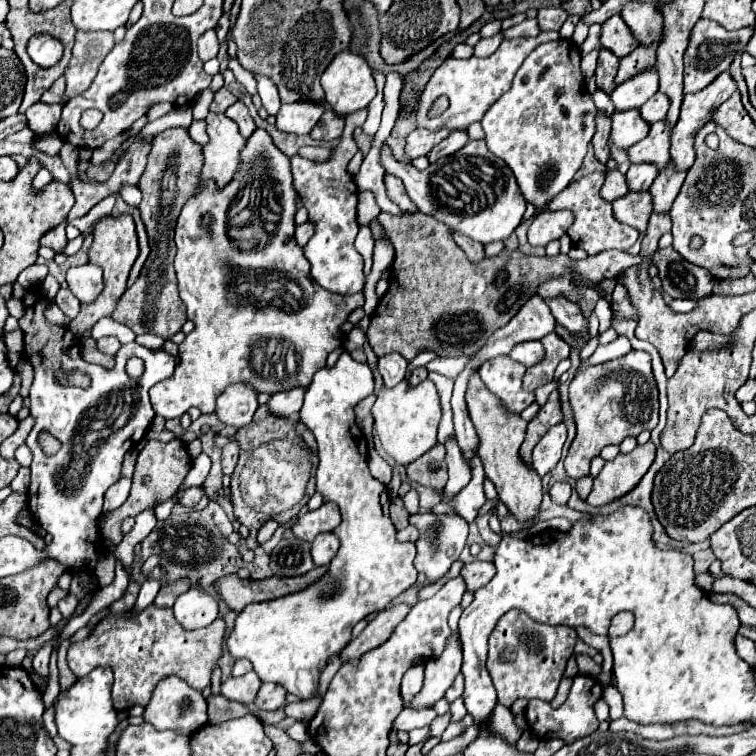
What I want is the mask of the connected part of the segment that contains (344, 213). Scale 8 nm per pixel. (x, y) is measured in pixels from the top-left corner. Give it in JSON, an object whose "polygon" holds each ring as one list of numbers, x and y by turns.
{"polygon":[[359,109,345,117,345,131,339,137,339,145,333,147,331,157,327,161,309,161,301,155,291,157,293,171,293,187,299,193,301,205,307,207,309,219,315,221,315,235,303,247,305,257,311,263,311,277,325,289,341,295,351,295,363,289,363,257,355,249,355,237,359,231,357,223,357,201,359,189,353,181,353,175,347,171,351,157,357,153,357,143,353,141,353,131,361,127,367,119,367,109]]}

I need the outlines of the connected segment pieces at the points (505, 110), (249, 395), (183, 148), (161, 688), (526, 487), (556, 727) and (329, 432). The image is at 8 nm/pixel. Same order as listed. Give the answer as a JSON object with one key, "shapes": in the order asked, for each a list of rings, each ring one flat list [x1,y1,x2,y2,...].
{"shapes":[[[569,39,539,45,519,67,511,89,481,119,489,151,513,169,523,197,537,209,571,183,595,133,597,107,585,91,579,61,579,49]],[[229,385,217,397,215,413,221,423,241,429,251,423,257,407,257,393,249,385]],[[175,127,159,133,153,139,153,149,148,155,145,173,139,179,139,189,143,193,143,201,139,205,141,217,147,227,151,253,145,261,145,267,139,279,129,287,119,299,113,319,139,333,155,333,163,339,171,339,177,331,181,331,187,321,187,309,179,299,177,279,173,269,175,259,175,221,189,197,195,195,201,183,203,169,203,147,195,143,185,127]],[[171,675,171,677,161,679,155,685,151,701,145,707,143,719,147,723,151,723,157,731,171,729,171,731,177,731,177,733,183,733,183,735,191,735,207,723,207,705,205,705,205,699,201,695,201,691,189,687,183,679]],[[477,371,469,377,465,401,467,401,471,421,477,429,479,439,481,439,477,455,485,467,485,475,495,483,501,501,507,505,507,509,519,521,535,517,537,509,541,505,541,497,544,494,543,489,541,489,541,477,531,467,523,465,523,461,517,455,519,447,525,439,527,423,521,419,521,415,505,413,505,409,499,405,499,399,493,393,489,393,487,389,481,389,481,379,479,379]],[[575,675,571,691,569,691,569,697,567,697,567,701,559,709,553,709,547,701,531,699,527,709,525,709,527,723,537,733,537,737,543,737,543,739,561,737,565,743,571,743,571,741,575,741,579,737,591,735,599,727,599,721,595,717,595,709,593,707,601,699,601,693,603,693,603,685,601,683,597,685,597,681,587,677,587,675]],[[347,351,341,353,341,357,337,359,335,367,331,367,331,369,323,367,323,369,319,369,319,373,315,373,313,383,309,385,309,389,307,389,307,393,305,393,305,403,303,403,303,407,301,407,301,423,305,423,305,425,311,429,311,433,315,435,317,445,319,445,319,465,317,465,317,473,315,473,317,493,323,495,325,502,335,501,335,503,339,505,339,509,341,509,341,515,343,515,343,521,341,521,341,523,337,525,337,529,333,531,333,533,339,537,341,547,339,547,335,559,329,563,327,575,323,575,323,577,317,581,317,585,309,585,305,591,293,593,293,595,289,595,289,597,279,597,279,599,273,599,273,601,247,605,247,607,237,615,235,627,233,627,231,635,227,637,227,649,229,649,229,653,231,653,231,657,233,657,235,661,239,661,239,659,249,659,249,661,253,663,253,669,255,669,255,673,259,675,261,681,277,683,277,685,281,685,287,693,293,693,293,695,297,695,299,699,311,699,311,697,317,693,317,679,319,679,319,673,323,671,323,667,327,665,327,657,331,657,333,653,339,653,339,651,349,643,349,639,351,639,351,629,353,629,361,619,365,619,367,615,383,611,399,593,403,593,407,587,411,587,411,585,417,581,417,569,413,567,415,545,413,545,413,543,399,543,399,541,395,539,395,525,391,523,391,517,389,517,389,493,387,493,387,487,385,487,381,481,377,481,377,479,369,473,369,467,367,467,367,441,365,441,365,435,361,433,361,429,357,427,355,415,353,415,353,407,355,407,361,399,365,399,367,395,371,395,371,393,373,393,373,373,371,373,369,365,355,361]]]}

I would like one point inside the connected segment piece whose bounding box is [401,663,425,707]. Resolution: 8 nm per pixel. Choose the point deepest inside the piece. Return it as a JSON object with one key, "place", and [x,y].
{"place":[413,678]}

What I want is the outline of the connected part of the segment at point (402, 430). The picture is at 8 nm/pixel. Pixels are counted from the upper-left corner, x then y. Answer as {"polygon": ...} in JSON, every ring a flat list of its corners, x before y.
{"polygon":[[405,379,391,389,381,387,373,405,373,419,383,449,397,461,397,465,409,465,437,443,441,405,435,383,431,379,425,379,417,387,411,387]]}

